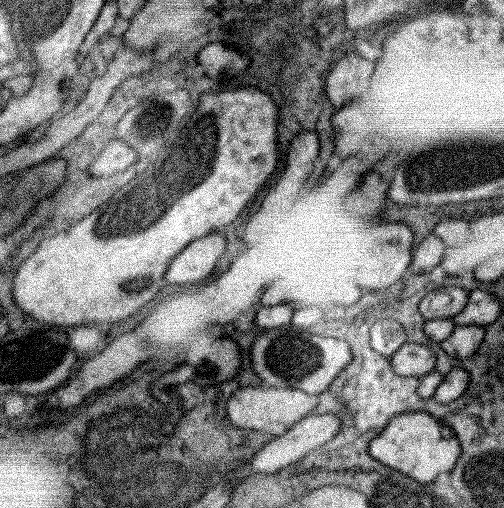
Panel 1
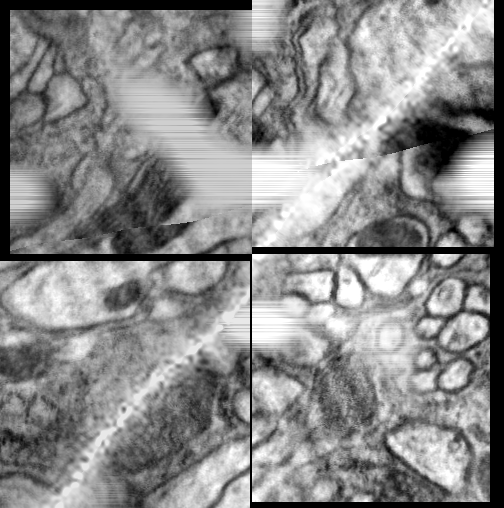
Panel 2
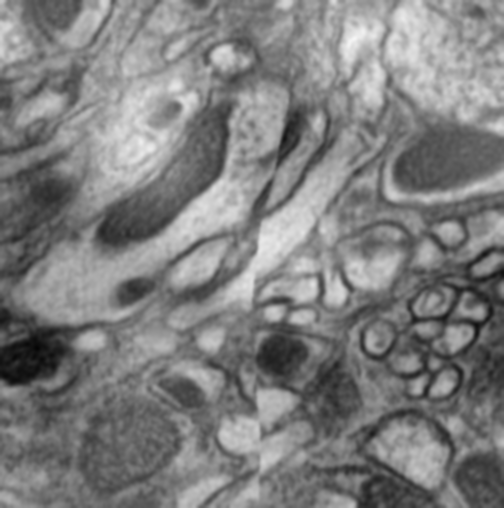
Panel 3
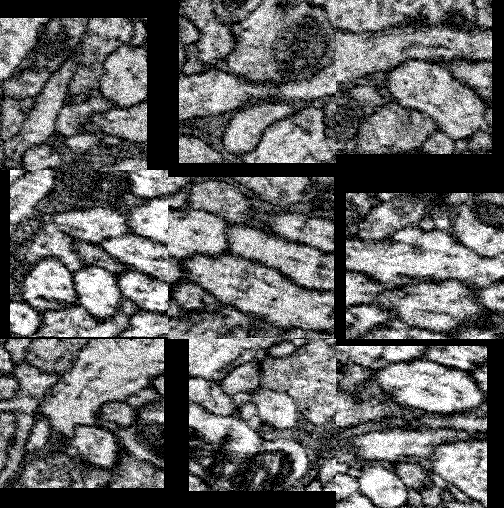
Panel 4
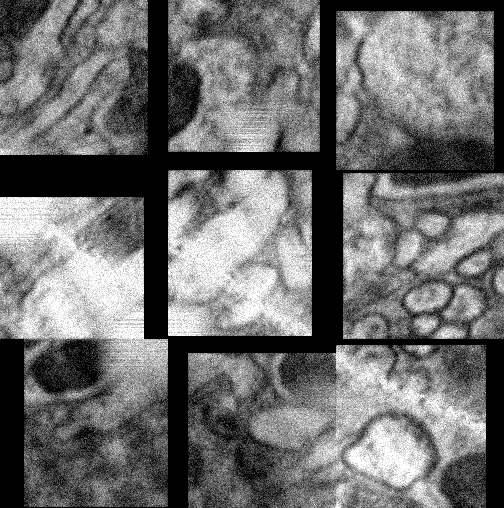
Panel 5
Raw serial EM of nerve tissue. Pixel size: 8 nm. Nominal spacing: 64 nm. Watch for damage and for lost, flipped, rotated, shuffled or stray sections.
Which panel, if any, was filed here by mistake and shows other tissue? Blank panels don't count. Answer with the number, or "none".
4

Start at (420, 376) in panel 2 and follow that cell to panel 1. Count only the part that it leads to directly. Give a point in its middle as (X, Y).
(428, 386)

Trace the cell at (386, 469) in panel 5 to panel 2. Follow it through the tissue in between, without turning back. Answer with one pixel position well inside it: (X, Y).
(442, 456)

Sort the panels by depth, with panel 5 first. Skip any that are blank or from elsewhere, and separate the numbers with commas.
5, 1, 3, 2

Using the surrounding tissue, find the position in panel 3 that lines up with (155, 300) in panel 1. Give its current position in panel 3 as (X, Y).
(164, 301)

